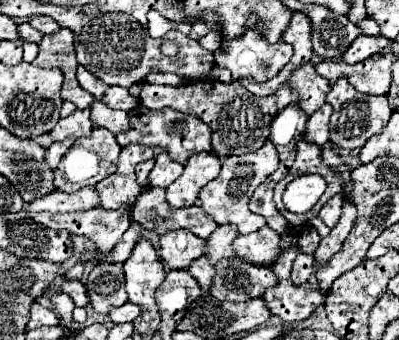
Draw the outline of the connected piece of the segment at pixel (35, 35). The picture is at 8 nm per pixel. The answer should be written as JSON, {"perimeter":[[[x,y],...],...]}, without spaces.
{"perimeter":[[[20,22],[18,28],[20,28],[20,38],[26,40],[26,42],[36,42],[38,44],[42,40],[42,36],[44,36],[40,30],[32,28],[28,22]]]}

